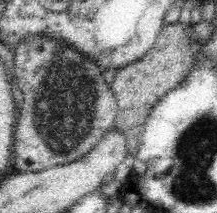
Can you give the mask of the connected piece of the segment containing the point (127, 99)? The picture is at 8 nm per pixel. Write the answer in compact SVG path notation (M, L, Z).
M173 22L164 25L153 47L143 57L118 68L115 79L110 83L111 92L118 102L114 128L127 135L127 152L137 154L139 134L142 125L149 118L151 109L169 91L175 90L184 80L187 71L193 65L196 43L190 37L190 25Z

